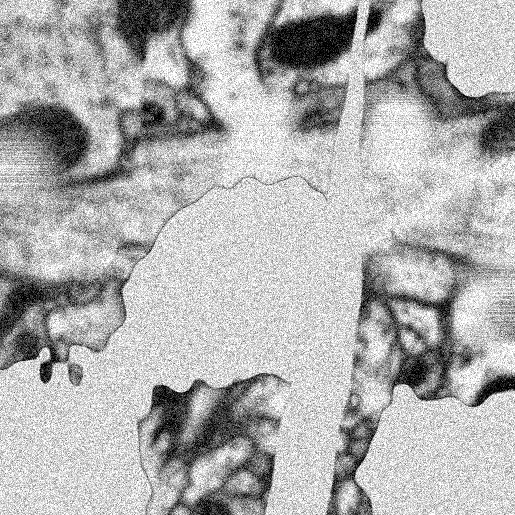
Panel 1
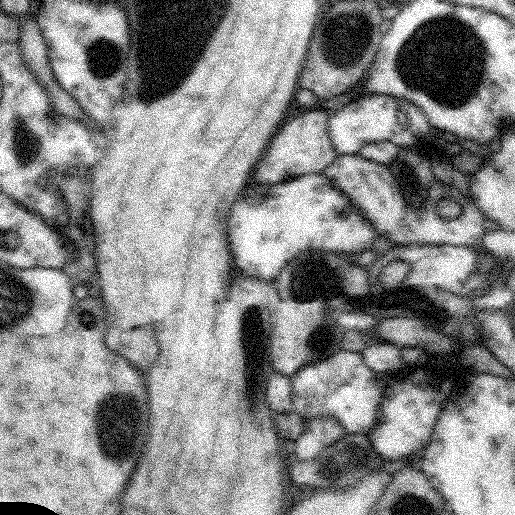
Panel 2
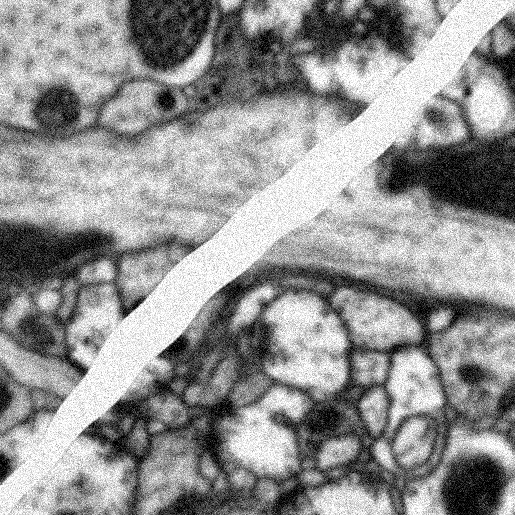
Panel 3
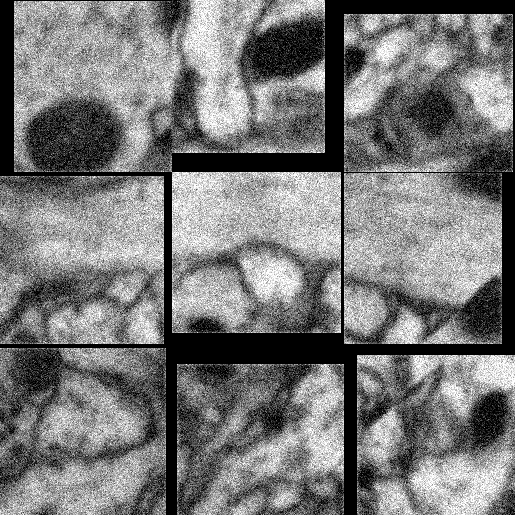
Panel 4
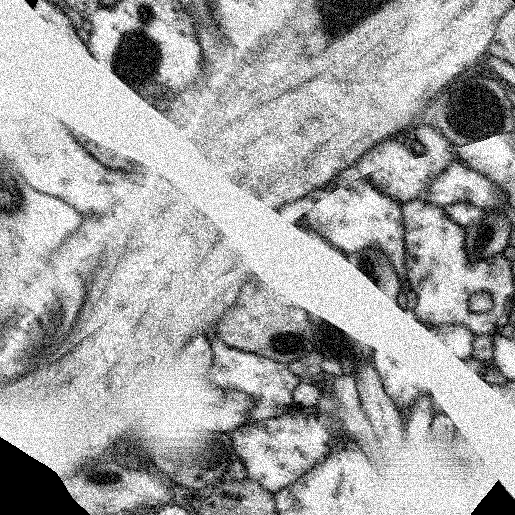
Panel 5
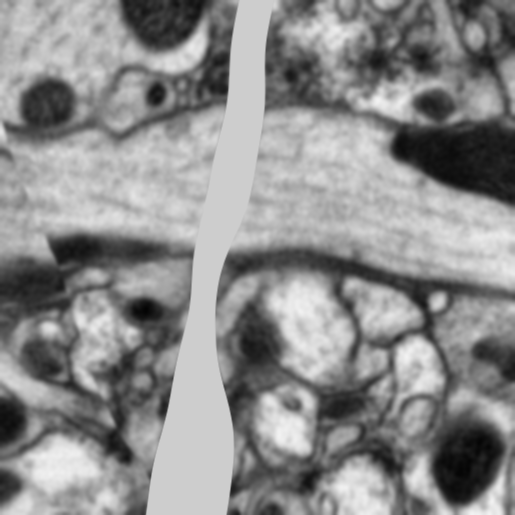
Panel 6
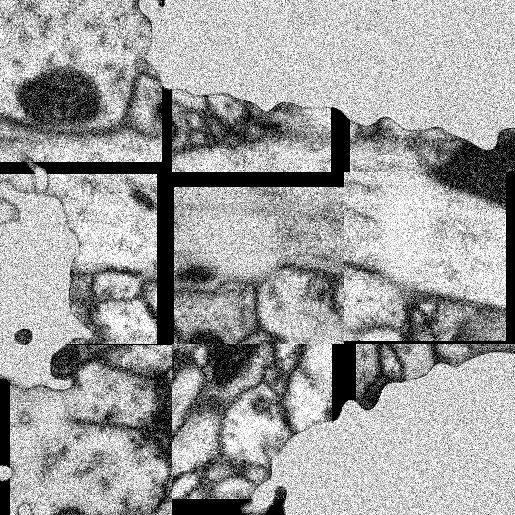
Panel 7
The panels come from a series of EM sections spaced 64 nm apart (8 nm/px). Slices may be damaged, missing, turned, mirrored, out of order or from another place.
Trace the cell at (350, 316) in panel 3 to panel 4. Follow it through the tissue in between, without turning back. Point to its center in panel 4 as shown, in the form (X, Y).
(361, 310)

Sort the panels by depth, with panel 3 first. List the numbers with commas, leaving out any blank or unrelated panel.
3, 6, 2, 7, 5, 1, 4

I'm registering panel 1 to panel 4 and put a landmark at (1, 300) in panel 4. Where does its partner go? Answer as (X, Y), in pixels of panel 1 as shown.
(5, 300)

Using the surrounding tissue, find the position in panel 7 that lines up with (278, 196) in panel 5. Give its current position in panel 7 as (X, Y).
(294, 250)

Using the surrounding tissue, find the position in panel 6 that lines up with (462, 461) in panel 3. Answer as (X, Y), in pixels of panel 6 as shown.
(458, 436)

